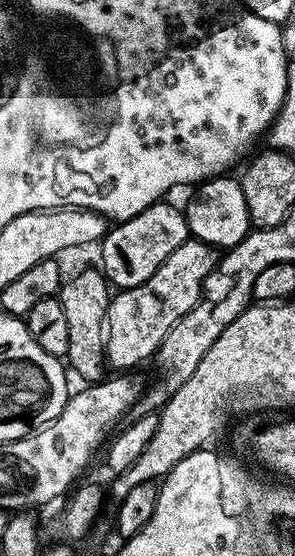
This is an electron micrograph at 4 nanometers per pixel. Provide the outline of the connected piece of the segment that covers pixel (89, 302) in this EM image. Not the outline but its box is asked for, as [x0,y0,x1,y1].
[59,269,111,383]

